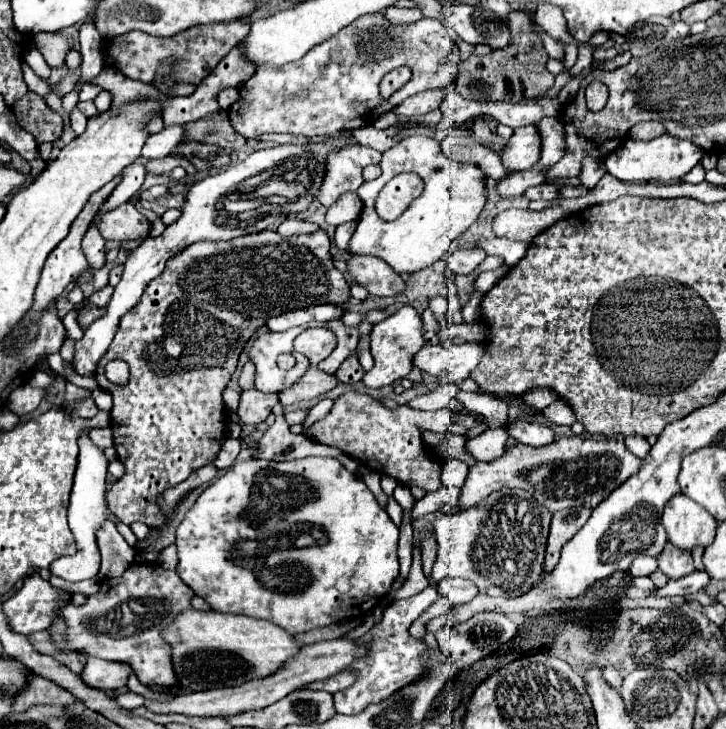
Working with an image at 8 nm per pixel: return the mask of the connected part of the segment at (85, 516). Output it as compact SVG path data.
M84 431L78 437L78 447L80 447L80 455L78 455L78 467L76 467L74 487L72 487L72 495L70 495L70 507L68 507L68 525L74 533L78 551L74 555L56 559L50 565L50 573L58 575L70 583L78 583L78 581L92 579L98 575L100 551L98 551L98 543L96 543L96 531L110 519L110 509L108 509L108 501L106 501L108 457L102 447L92 443L90 431Z

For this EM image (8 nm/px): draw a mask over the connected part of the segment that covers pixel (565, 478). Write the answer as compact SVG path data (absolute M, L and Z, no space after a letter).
M578 435L556 439L546 447L526 447L514 445L500 459L482 463L478 461L462 487L460 505L472 507L486 499L492 491L500 491L502 487L524 489L538 503L542 503L548 511L560 511L568 507L588 507L594 509L606 495L610 495L616 487L620 487L630 475L638 473L640 459L628 451L624 441L614 439L582 439Z

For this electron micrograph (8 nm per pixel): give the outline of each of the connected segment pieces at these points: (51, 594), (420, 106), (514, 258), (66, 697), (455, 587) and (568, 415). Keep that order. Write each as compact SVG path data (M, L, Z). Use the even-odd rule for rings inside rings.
M38 573L24 581L24 587L2 603L2 611L12 631L30 635L50 627L60 589L54 589Z
M444 89L436 91L424 91L414 97L408 97L398 107L394 107L396 115L426 115L428 111L434 111L444 97Z
M484 239L480 241L480 247L488 253L488 255L496 255L496 257L502 257L504 263L508 267L514 267L524 255L526 255L526 249L528 249L528 243L524 241L512 241L512 239Z
M34 675L34 679L30 679L30 687L26 687L24 693L20 693L20 697L14 701L14 711L22 713L22 711L30 711L30 707L38 707L38 705L48 705L48 707L72 707L76 703L84 703L82 699L78 699L76 695L72 695L70 691L58 687L56 683Z
M442 579L438 583L438 593L448 597L454 605L462 605L476 597L476 587L466 579Z
M556 399L554 405L548 405L542 411L542 415L548 421L558 423L558 425L572 425L572 423L576 423L576 415L572 413L572 407L566 401L562 401L562 399Z

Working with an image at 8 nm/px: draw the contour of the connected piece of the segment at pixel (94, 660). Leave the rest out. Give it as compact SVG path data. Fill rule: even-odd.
M88 657L80 677L92 689L116 691L116 689L126 687L130 671L132 669L128 665L122 665L116 661L104 661L98 657Z

